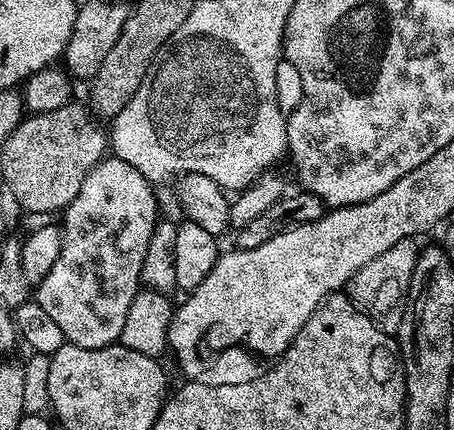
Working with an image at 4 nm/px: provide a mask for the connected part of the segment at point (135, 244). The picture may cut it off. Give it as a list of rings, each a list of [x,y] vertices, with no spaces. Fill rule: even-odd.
[[[105,158],[86,174],[78,198],[63,209],[64,249],[50,274],[35,285],[34,304],[50,314],[69,344],[104,348],[117,343],[130,302],[141,291],[142,262],[158,223],[156,196],[142,173],[126,162]]]

